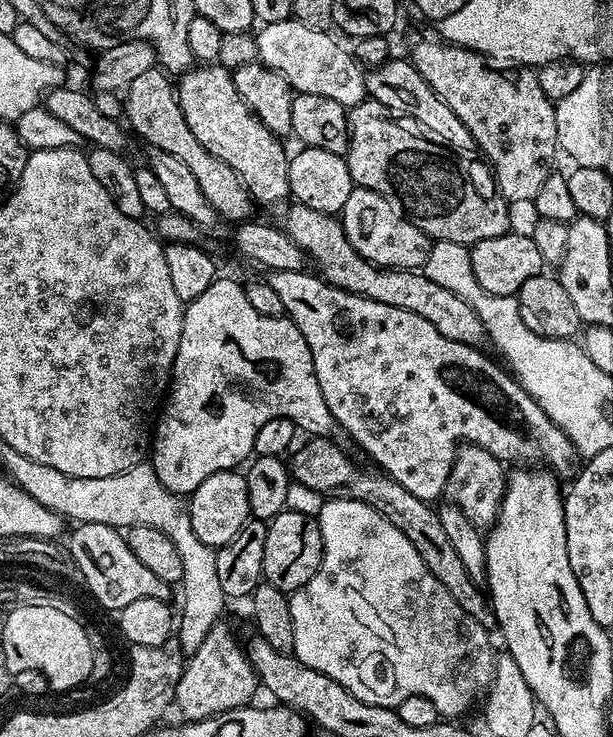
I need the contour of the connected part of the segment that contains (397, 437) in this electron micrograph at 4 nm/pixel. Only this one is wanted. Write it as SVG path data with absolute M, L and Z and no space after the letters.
M308 270L274 272L267 277L267 282L270 286L274 286L275 292L278 293L278 298L284 307L284 315L294 322L294 326L298 326L298 330L302 330L302 338L306 338L306 346L310 346L310 354L314 358L314 374L318 378L318 386L322 386L322 398L326 398L326 406L330 406L330 414L334 414L336 421L344 427L345 437L349 441L352 439L385 476L406 486L406 490L410 490L414 498L436 502L444 496L444 487L450 478L450 466L454 462L456 449L461 442L482 446L508 466L543 466L555 472L560 478L568 475L571 477L577 471L578 453L570 442L570 438L566 438L566 434L562 434L562 430L558 430L558 426L554 426L554 422L546 418L542 406L538 406L538 402L534 402L534 398L526 394L526 390L517 382L516 377L505 371L491 355L483 356L479 347L454 342L454 338L446 338L438 334L438 330L434 330L434 326L430 326L426 318L418 314L410 314L410 310L398 310L398 306L386 306L386 302L374 302L365 296L335 288L332 284L320 279L319 275Z

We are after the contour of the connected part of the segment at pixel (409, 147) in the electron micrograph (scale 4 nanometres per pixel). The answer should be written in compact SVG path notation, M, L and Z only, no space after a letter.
M367 98L360 105L348 109L348 161L350 178L355 187L374 190L402 213L418 230L422 230L433 241L445 240L471 246L482 242L482 238L498 238L510 230L508 224L509 201L496 189L496 178L483 159L472 154L455 152L422 122L399 112L392 112L390 106Z

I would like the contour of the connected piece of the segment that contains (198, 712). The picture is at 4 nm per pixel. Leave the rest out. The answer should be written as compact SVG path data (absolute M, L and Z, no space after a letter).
M218 622L206 634L202 644L187 657L180 669L180 677L174 689L174 704L180 707L185 721L205 720L207 716L217 716L220 712L245 707L248 700L258 692L256 672L241 641L231 636L232 628L225 622Z

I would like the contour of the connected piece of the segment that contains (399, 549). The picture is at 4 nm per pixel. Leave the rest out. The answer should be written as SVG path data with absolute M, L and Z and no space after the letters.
M325 499L318 519L324 547L320 568L314 574L314 578L310 578L310 582L303 584L288 598L290 618L294 622L295 656L306 666L326 674L326 678L334 678L334 682L338 682L346 690L350 690L350 694L354 694L354 698L362 698L362 702L370 702L374 706L396 708L402 702L406 702L406 698L425 696L430 698L430 702L434 702L438 711L442 711L444 709L444 591L446 591L446 586L442 586L442 582L438 582L438 578L434 578L434 574L430 574L426 562L422 562L422 554L418 554L418 550L414 550L410 538L406 538L406 534L402 534L402 530L398 530L398 526L386 522L386 518L382 518L382 514L378 514L378 510L366 506L366 502Z

